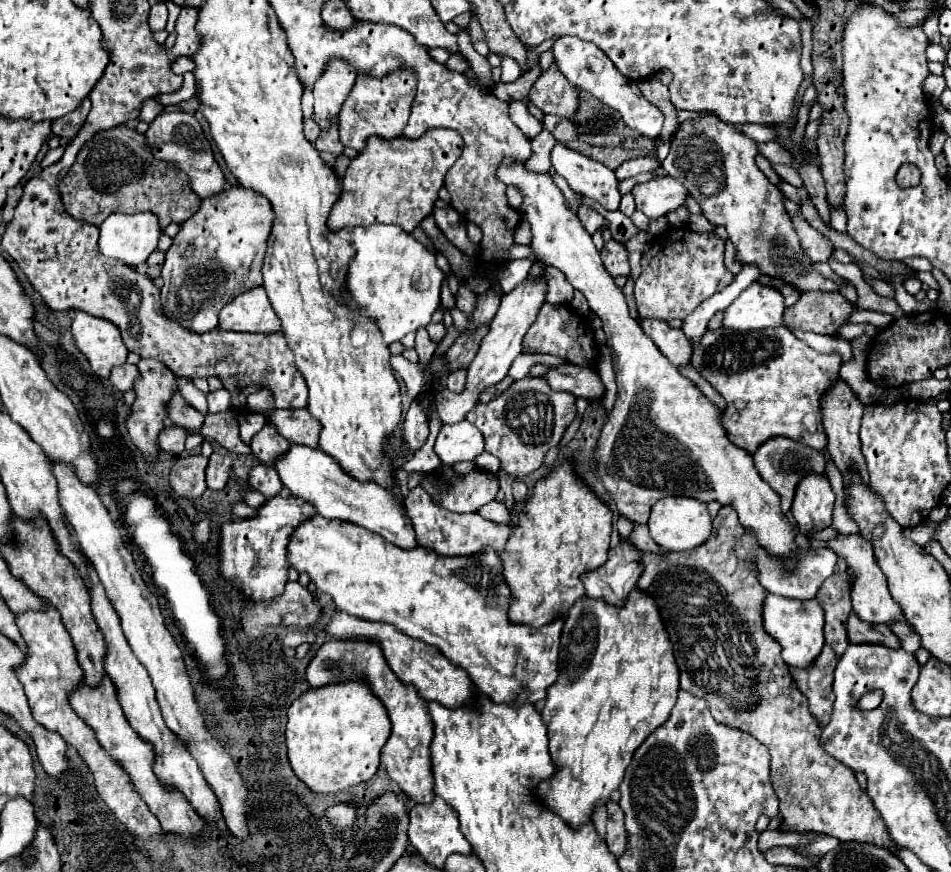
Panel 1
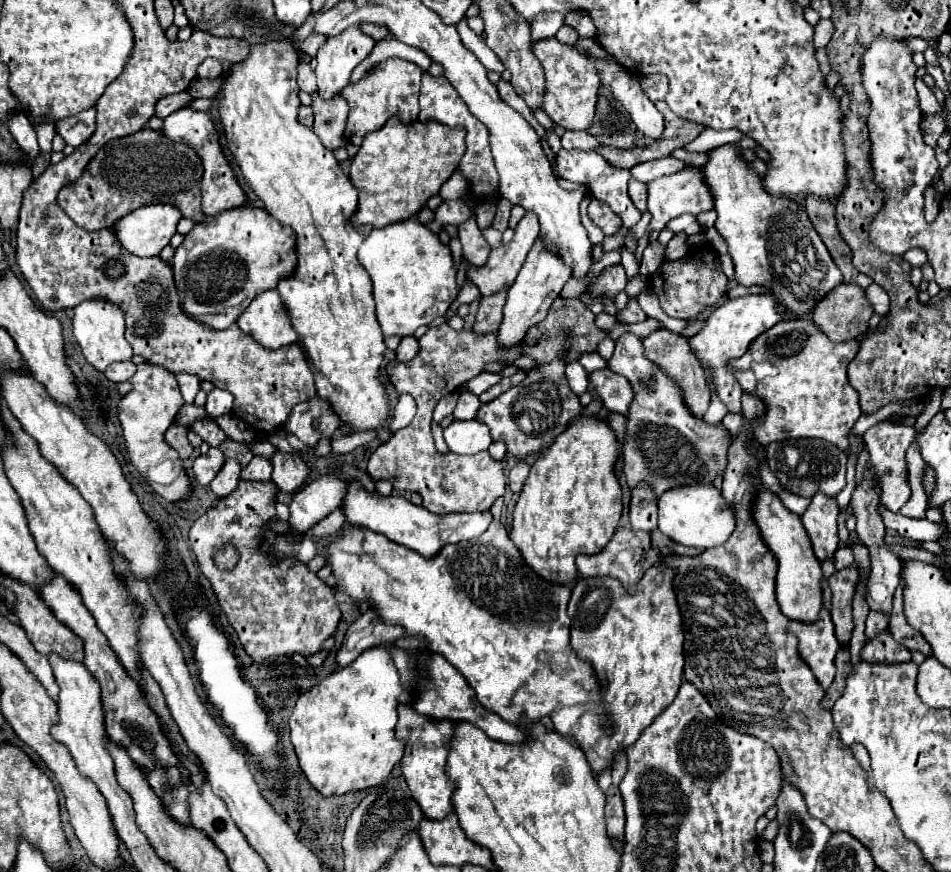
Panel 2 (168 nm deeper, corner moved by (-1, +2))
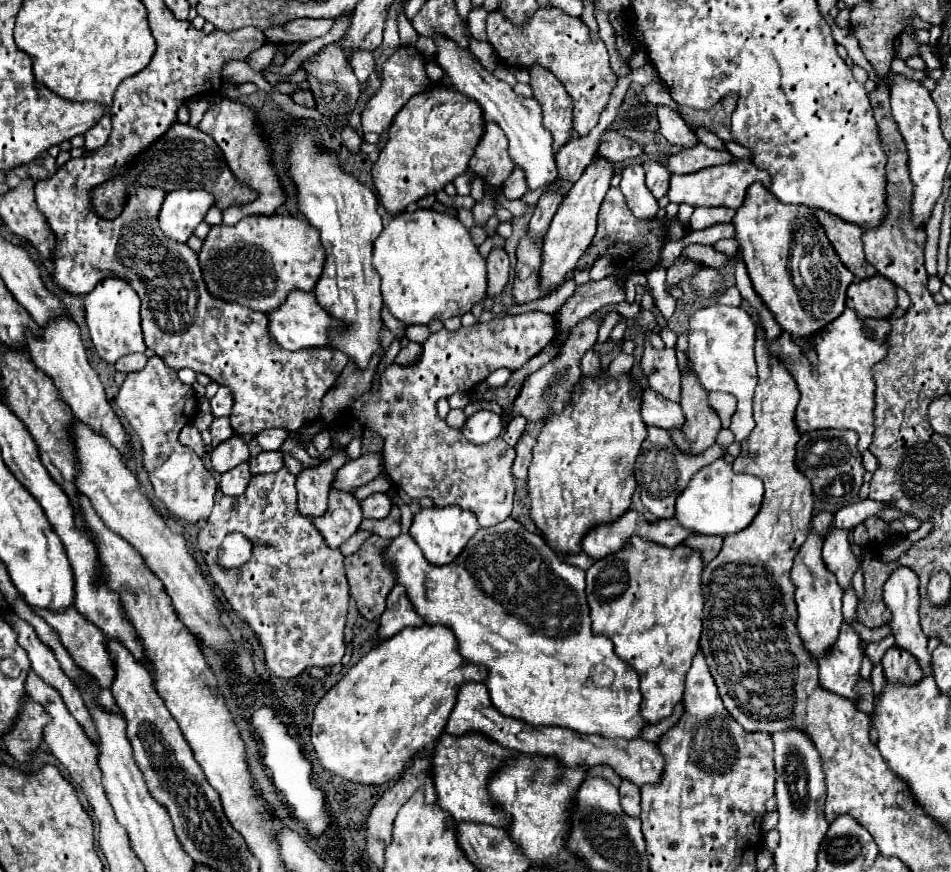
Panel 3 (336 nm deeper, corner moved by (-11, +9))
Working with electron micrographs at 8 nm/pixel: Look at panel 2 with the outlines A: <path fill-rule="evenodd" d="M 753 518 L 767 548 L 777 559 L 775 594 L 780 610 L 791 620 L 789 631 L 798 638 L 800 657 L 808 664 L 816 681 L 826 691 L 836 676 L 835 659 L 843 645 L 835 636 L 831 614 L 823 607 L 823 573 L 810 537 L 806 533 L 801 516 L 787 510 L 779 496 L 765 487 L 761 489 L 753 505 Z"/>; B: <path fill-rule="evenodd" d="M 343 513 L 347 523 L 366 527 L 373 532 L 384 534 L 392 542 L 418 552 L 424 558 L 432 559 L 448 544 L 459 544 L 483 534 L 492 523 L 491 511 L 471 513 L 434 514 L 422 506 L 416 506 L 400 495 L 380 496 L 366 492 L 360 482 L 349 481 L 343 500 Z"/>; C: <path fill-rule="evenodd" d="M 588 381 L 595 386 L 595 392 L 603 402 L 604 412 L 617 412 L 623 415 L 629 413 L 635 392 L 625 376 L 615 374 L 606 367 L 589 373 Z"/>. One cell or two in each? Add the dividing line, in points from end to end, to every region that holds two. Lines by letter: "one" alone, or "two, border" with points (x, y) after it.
A: two, border (823, 607), (812, 623), (797, 620), (791, 621)
B: one
C: one

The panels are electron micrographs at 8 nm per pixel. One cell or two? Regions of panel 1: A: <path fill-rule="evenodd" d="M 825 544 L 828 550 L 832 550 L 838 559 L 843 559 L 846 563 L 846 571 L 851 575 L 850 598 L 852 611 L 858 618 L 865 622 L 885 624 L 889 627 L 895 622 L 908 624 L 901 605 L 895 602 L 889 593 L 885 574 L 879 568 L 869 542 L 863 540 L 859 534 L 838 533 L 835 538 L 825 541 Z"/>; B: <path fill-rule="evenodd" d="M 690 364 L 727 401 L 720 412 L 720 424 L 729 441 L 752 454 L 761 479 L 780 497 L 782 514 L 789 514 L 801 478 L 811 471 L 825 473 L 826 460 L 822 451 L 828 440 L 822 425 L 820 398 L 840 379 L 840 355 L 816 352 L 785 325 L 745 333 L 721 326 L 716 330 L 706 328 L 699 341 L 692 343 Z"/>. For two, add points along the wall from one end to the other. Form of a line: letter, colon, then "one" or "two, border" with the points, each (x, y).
A: one
B: two, border (821, 451), (789, 437), (776, 435), (766, 440), (752, 455)

